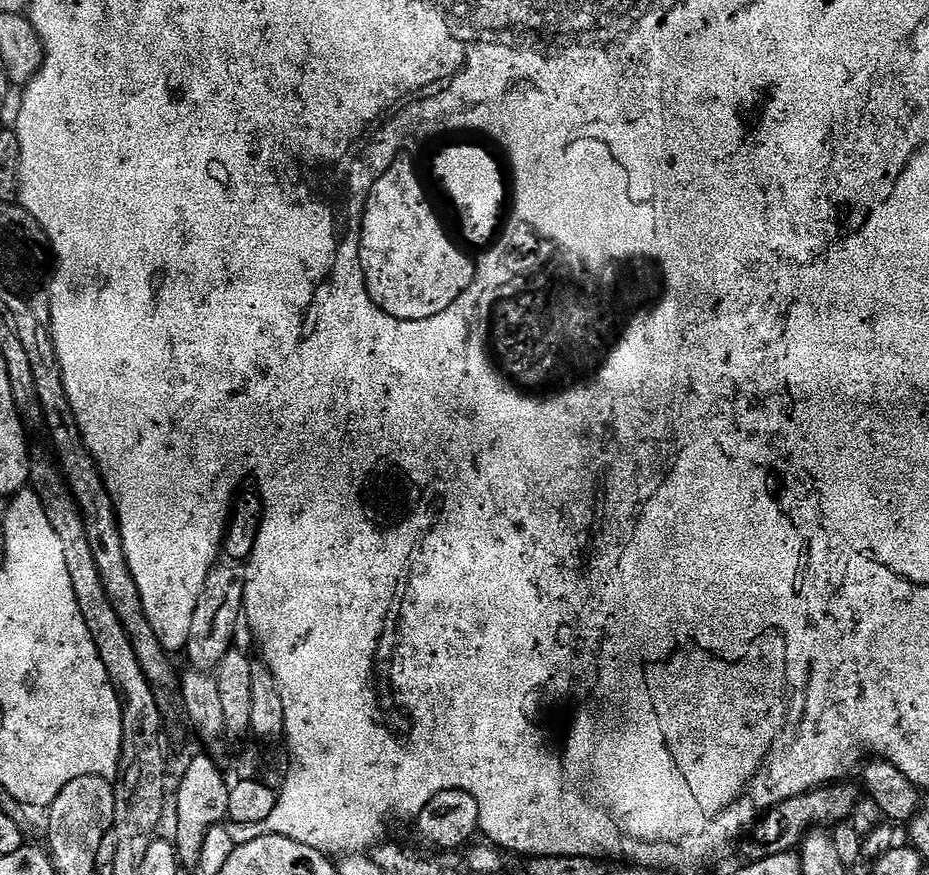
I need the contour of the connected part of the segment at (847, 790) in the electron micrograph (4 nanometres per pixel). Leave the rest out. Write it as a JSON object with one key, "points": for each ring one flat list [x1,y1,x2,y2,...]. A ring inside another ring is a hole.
{"points":[[837,782,821,786,802,796,795,796,782,802,777,808,765,811,755,825,754,833,764,844,780,844,781,849,796,850,803,844,805,836,813,830,832,830,835,824,851,821,855,806,862,799,862,792,852,782]]}

